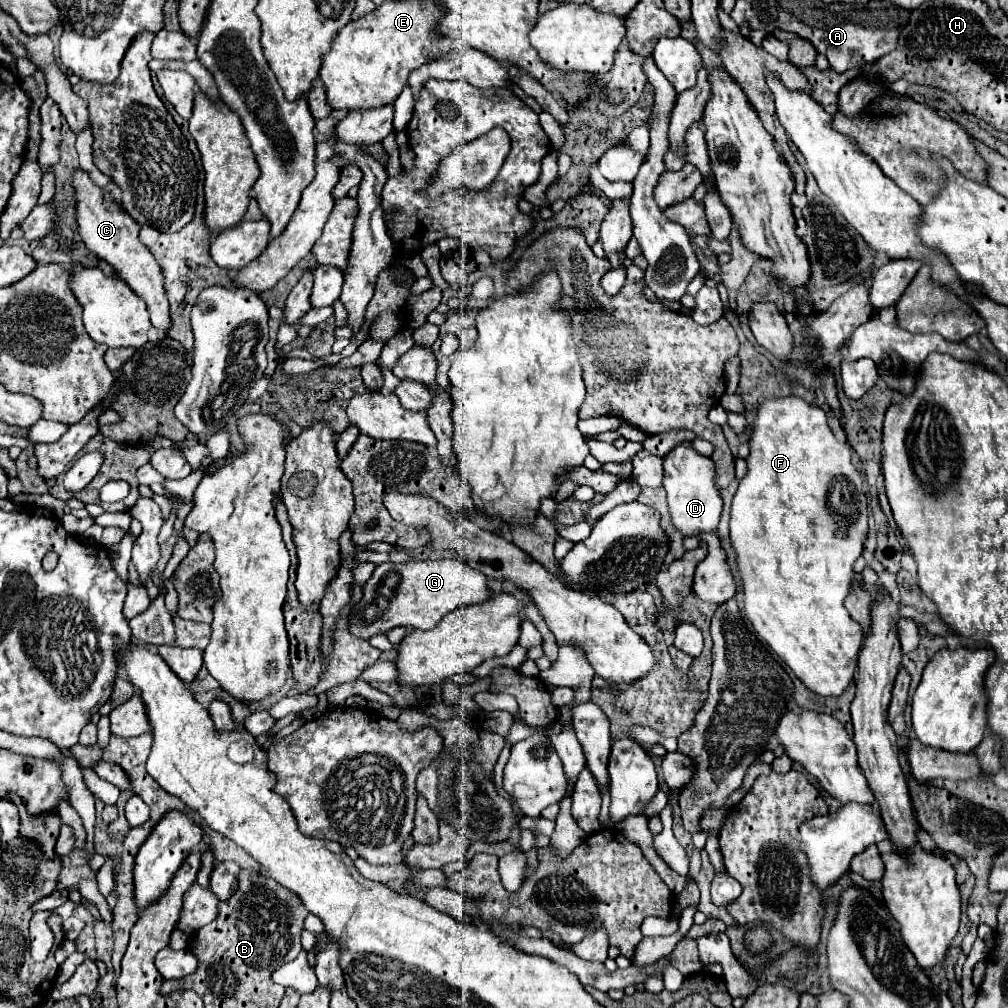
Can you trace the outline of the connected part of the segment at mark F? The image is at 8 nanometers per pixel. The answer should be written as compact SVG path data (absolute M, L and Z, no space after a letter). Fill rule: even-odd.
M794 395L774 397L760 405L748 445L748 471L740 479L730 511L730 543L736 553L736 567L742 579L746 617L754 631L766 639L776 655L810 691L824 697L838 697L854 679L858 651L864 639L860 635L860 625L844 607L844 599L852 593L854 563L862 555L864 541L868 537L868 527L858 525L858 521L868 521L862 473L852 463L852 447L848 441L840 439L826 413ZM838 475L848 477L856 487L858 517L850 525L840 524L839 518L828 509L828 493L834 477Z

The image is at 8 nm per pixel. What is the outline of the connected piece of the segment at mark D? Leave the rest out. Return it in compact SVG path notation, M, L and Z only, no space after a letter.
M688 443L678 445L664 457L664 489L668 493L668 511L672 525L684 537L700 537L702 533L716 533L722 499L714 487L714 465L710 457L696 453Z

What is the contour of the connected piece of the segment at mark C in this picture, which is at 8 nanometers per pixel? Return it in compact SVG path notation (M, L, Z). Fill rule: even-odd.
M78 171L74 175L74 189L76 189L76 221L80 227L80 237L86 243L86 247L96 253L100 259L104 259L108 265L116 269L116 273L130 285L132 291L138 293L148 305L150 321L154 327L166 331L170 327L170 315L168 315L168 299L162 287L162 271L156 263L154 255L146 249L146 245L138 239L138 223L118 205L110 199L110 193L96 187L84 171Z

